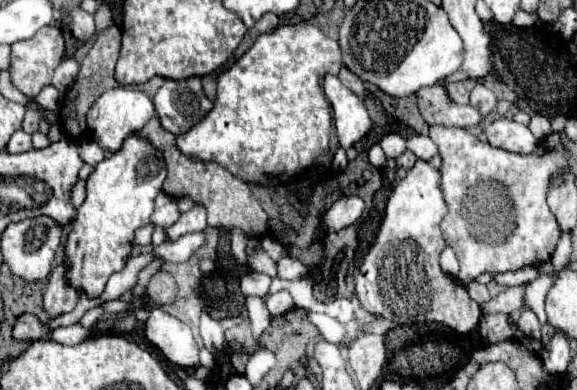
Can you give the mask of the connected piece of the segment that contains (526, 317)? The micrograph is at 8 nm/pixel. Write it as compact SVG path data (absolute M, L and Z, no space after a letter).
M524 310L520 320L518 320L518 324L520 324L524 334L534 336L536 340L540 340L540 320L538 320L538 316L532 310Z

